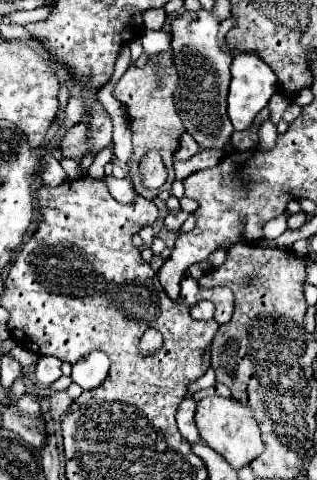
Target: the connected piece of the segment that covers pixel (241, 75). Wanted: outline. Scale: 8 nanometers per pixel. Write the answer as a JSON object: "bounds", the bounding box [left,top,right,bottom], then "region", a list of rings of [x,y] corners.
{"bounds":[227,52,277,130],"region":[[[243,52],[233,58],[231,64],[231,90],[229,90],[229,108],[227,114],[235,130],[247,130],[255,116],[267,106],[269,98],[277,92],[277,78],[273,70],[253,52]]]}

